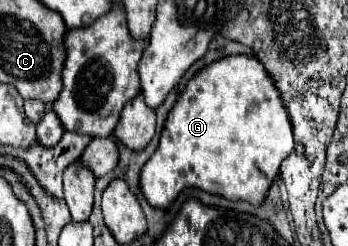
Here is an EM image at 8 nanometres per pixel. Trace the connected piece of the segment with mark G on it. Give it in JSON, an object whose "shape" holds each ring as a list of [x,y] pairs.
{"shape":[[[228,55],[188,81],[166,119],[158,149],[142,167],[140,187],[148,203],[160,209],[166,209],[186,187],[198,187],[230,201],[260,205],[292,147],[294,135],[286,107],[262,63],[252,55]]]}

